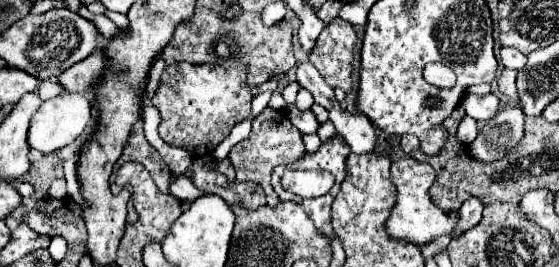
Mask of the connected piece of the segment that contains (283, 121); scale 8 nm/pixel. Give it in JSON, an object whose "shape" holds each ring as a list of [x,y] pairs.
{"shape":[[[265,107],[253,119],[253,131],[251,131],[251,135],[231,149],[229,159],[235,165],[239,181],[255,181],[255,183],[261,183],[265,191],[269,191],[269,189],[273,189],[271,187],[271,171],[277,165],[293,163],[295,159],[301,159],[303,155],[305,155],[303,133],[291,123],[287,111]]]}

